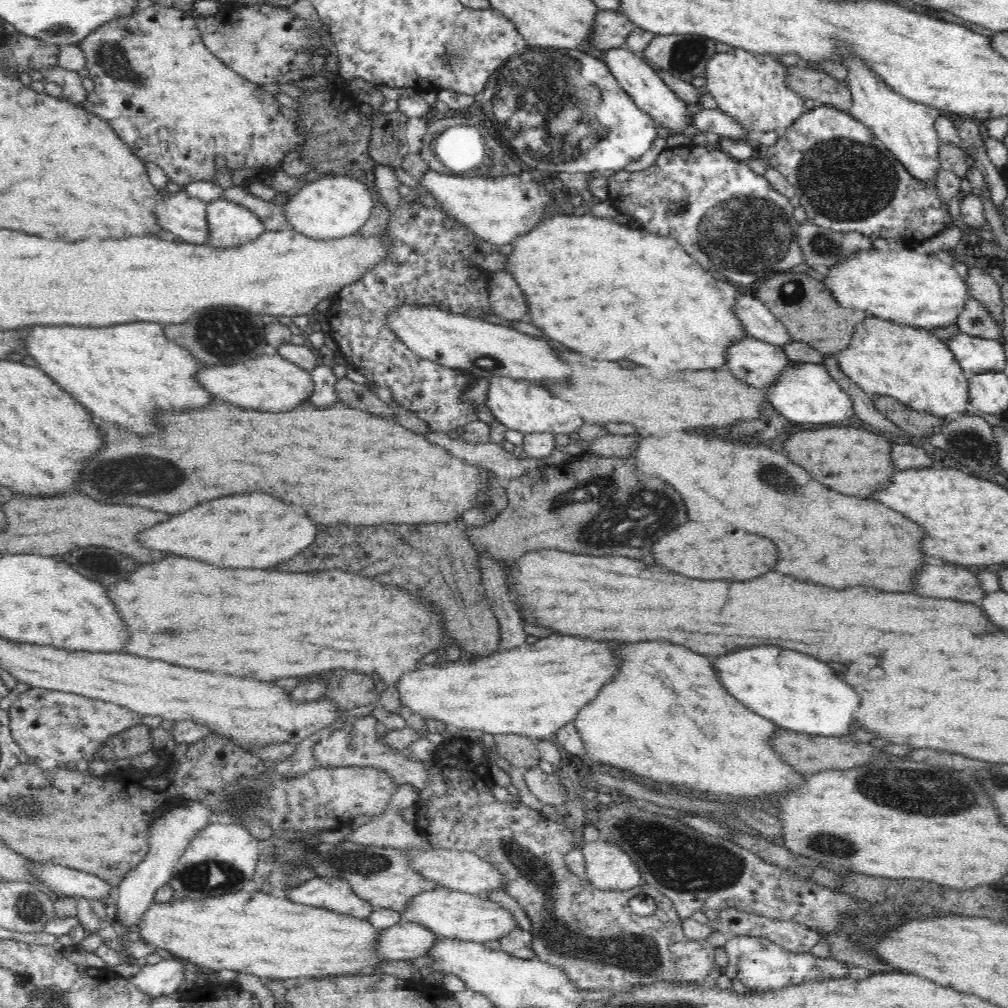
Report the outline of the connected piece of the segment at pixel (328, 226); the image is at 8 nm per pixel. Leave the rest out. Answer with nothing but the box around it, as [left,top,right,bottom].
[282,174,374,240]

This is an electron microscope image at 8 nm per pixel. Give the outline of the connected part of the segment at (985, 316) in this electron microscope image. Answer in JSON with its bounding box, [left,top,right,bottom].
[954,298,1001,339]

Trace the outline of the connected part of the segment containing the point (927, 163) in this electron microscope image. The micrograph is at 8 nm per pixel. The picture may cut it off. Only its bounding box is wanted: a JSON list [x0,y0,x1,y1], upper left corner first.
[845,58,942,184]

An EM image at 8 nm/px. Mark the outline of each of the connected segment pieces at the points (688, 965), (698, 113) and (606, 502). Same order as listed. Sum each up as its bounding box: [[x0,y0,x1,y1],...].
[[415,735,721,992],[691,107,748,139],[468,452,688,564]]

